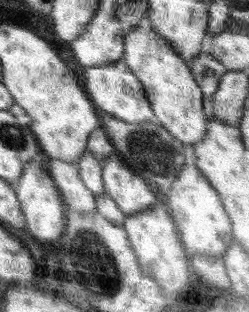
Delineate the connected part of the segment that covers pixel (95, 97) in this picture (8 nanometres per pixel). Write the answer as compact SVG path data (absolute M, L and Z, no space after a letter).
M122 60L112 64L99 64L85 69L85 87L90 100L99 111L107 112L113 117L127 123L156 121L149 100L144 91L144 85L135 77L129 66Z

